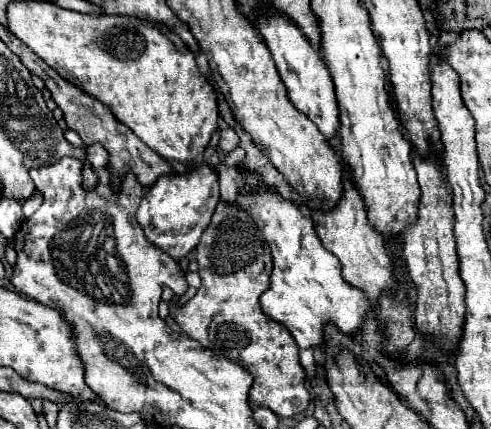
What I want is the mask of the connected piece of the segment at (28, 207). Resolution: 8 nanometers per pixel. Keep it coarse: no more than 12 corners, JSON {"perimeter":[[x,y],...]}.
{"perimeter":[[41,193],[23,203],[25,219],[41,207]]}

